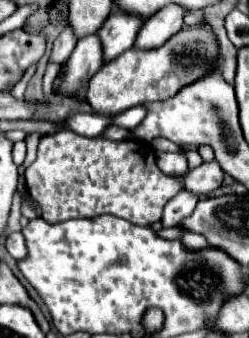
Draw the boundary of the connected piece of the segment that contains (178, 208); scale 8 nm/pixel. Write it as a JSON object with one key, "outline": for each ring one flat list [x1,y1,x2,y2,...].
{"outline":[[183,189,181,193,177,193,177,195,165,205,165,209,163,209,163,217,161,217,163,227,175,227,175,225,179,225,183,219,187,219,187,217,193,213,197,201,199,201,199,199,197,199,195,195,191,195,191,193,187,193,185,189]]}

